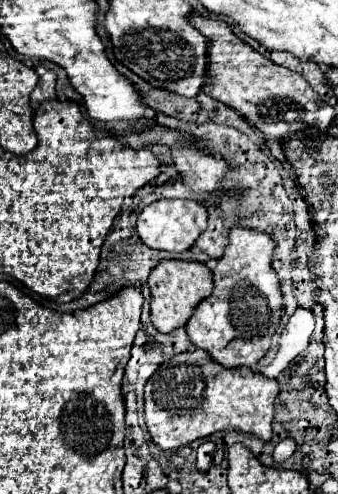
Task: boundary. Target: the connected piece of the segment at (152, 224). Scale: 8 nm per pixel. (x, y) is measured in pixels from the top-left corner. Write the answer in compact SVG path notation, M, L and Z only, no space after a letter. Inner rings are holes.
M160 199L144 207L144 211L138 215L136 231L142 243L146 243L148 247L180 253L190 249L198 239L198 235L206 231L206 227L208 227L208 213L206 213L206 207L202 207L200 203L188 201L188 199Z

